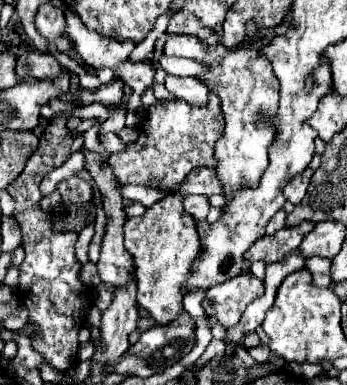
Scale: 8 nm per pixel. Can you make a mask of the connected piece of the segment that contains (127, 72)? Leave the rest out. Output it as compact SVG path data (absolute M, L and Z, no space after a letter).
M127 60L115 70L115 76L121 76L121 80L133 88L135 96L143 96L145 90L153 84L155 68L153 64L133 64Z

